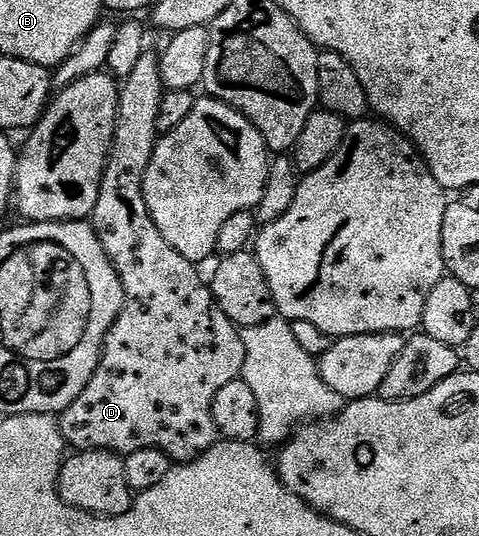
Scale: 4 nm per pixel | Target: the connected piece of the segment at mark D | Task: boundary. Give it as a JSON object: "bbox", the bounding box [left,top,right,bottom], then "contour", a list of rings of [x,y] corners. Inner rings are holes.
{"bbox":[60,52,244,464],"contour":[[[147,52],[140,58],[129,77],[121,83],[118,91],[118,123],[114,129],[114,143],[110,146],[110,156],[106,159],[106,170],[102,174],[100,192],[92,215],[92,225],[98,234],[100,244],[106,255],[112,260],[112,264],[122,281],[124,304],[120,316],[114,321],[108,332],[106,345],[102,351],[102,359],[92,376],[92,380],[88,380],[88,388],[84,388],[84,392],[80,392],[80,396],[76,396],[74,403],[62,411],[60,421],[62,423],[62,435],[67,447],[73,448],[75,451],[113,450],[115,454],[125,456],[136,452],[140,448],[160,448],[175,463],[181,464],[191,462],[198,455],[208,452],[208,448],[212,448],[214,443],[219,441],[220,435],[216,424],[212,420],[212,400],[216,400],[216,392],[220,392],[220,388],[224,388],[227,384],[232,384],[232,380],[242,377],[244,340],[242,339],[242,330],[235,326],[232,320],[228,320],[228,316],[224,316],[220,304],[210,291],[207,279],[205,277],[202,279],[198,275],[199,267],[195,263],[184,260],[184,256],[180,256],[180,252],[176,252],[176,248],[172,248],[172,244],[168,244],[168,240],[164,240],[164,236],[160,236],[160,228],[156,228],[156,224],[148,212],[148,204],[144,200],[144,176],[148,172],[148,164],[152,160],[154,149],[160,137],[158,117],[160,116],[160,102],[163,93],[164,87],[159,68],[159,57],[155,53]]]}

